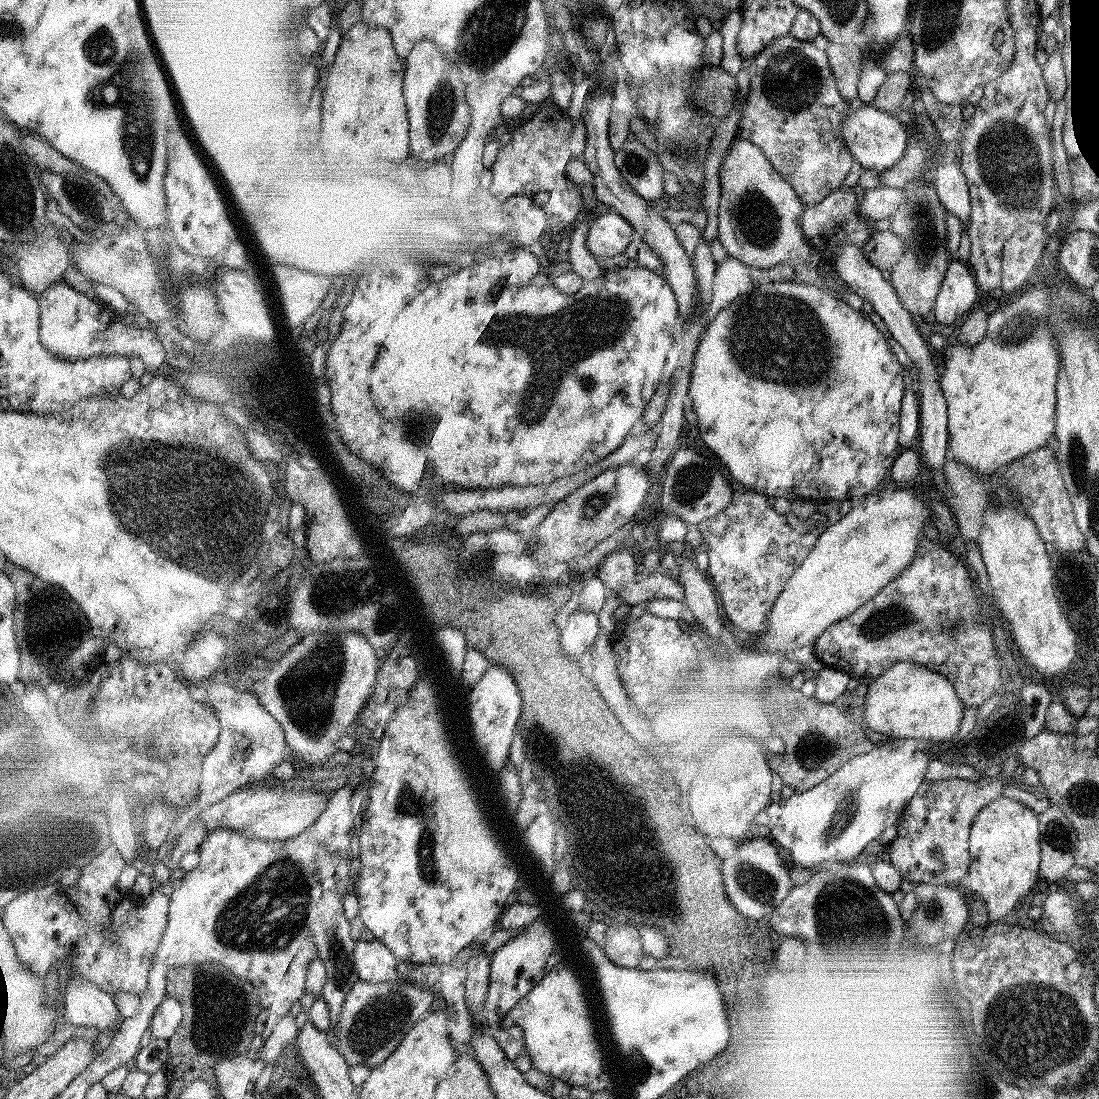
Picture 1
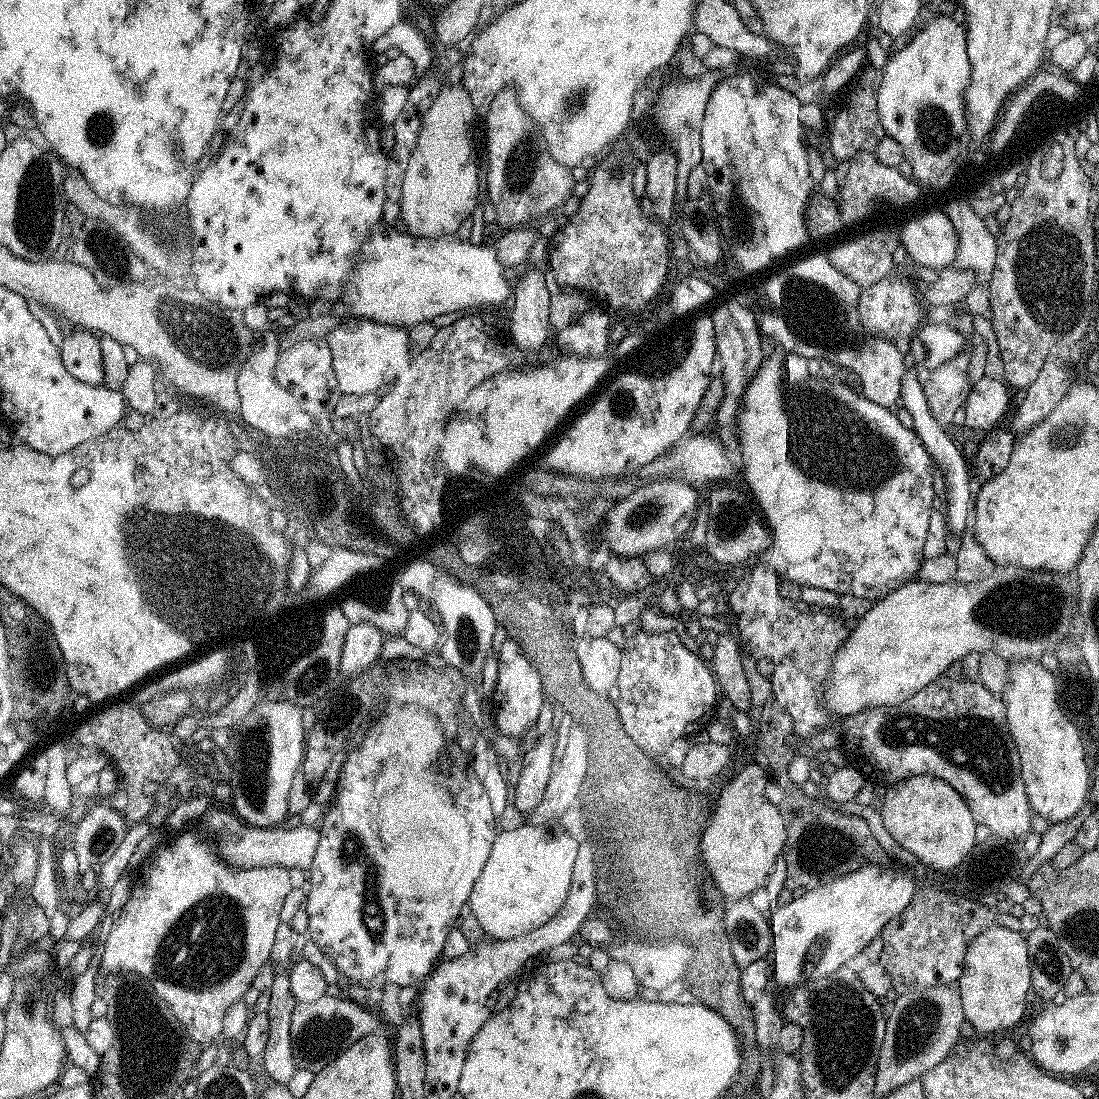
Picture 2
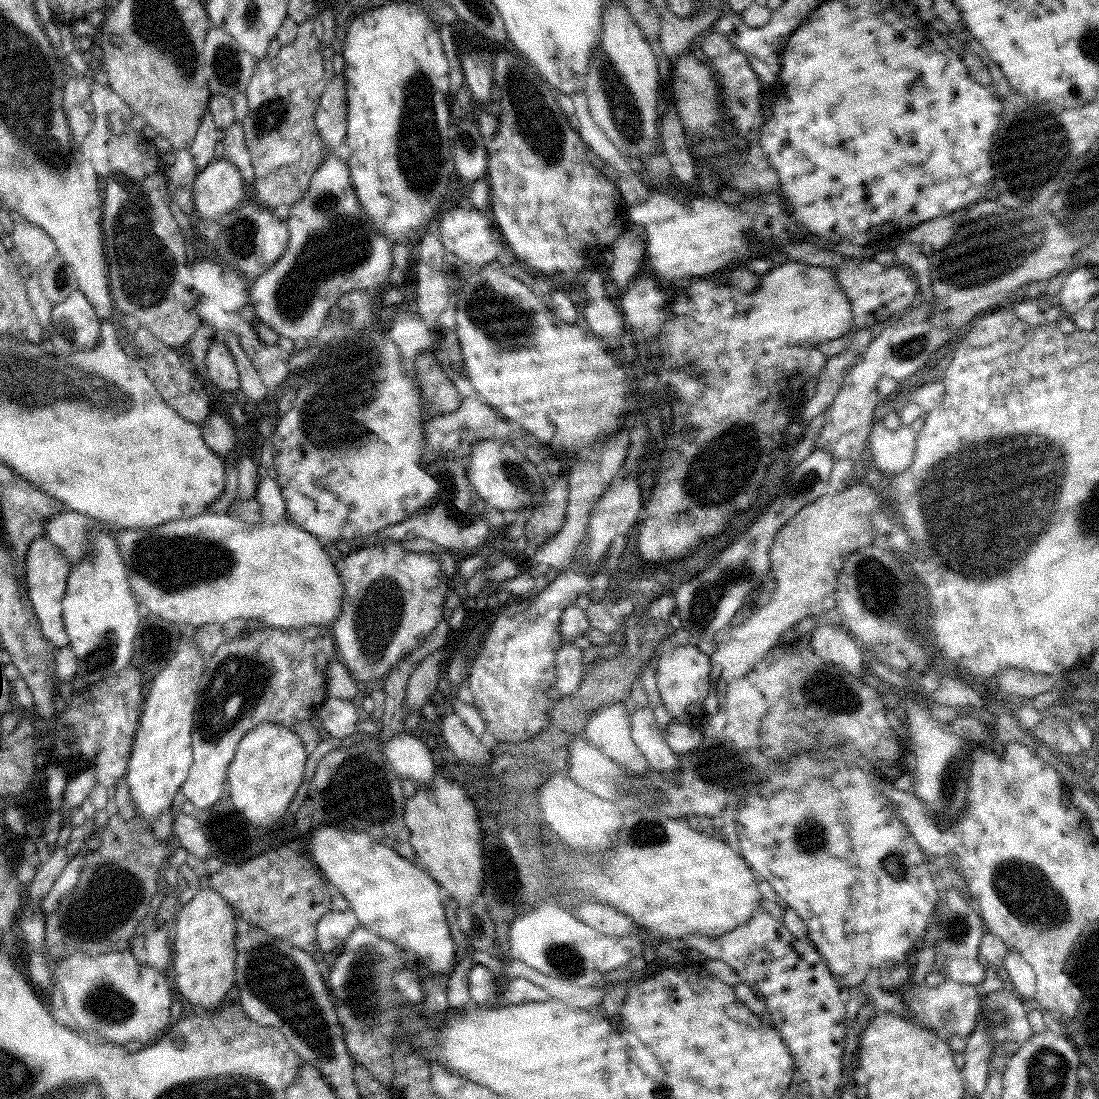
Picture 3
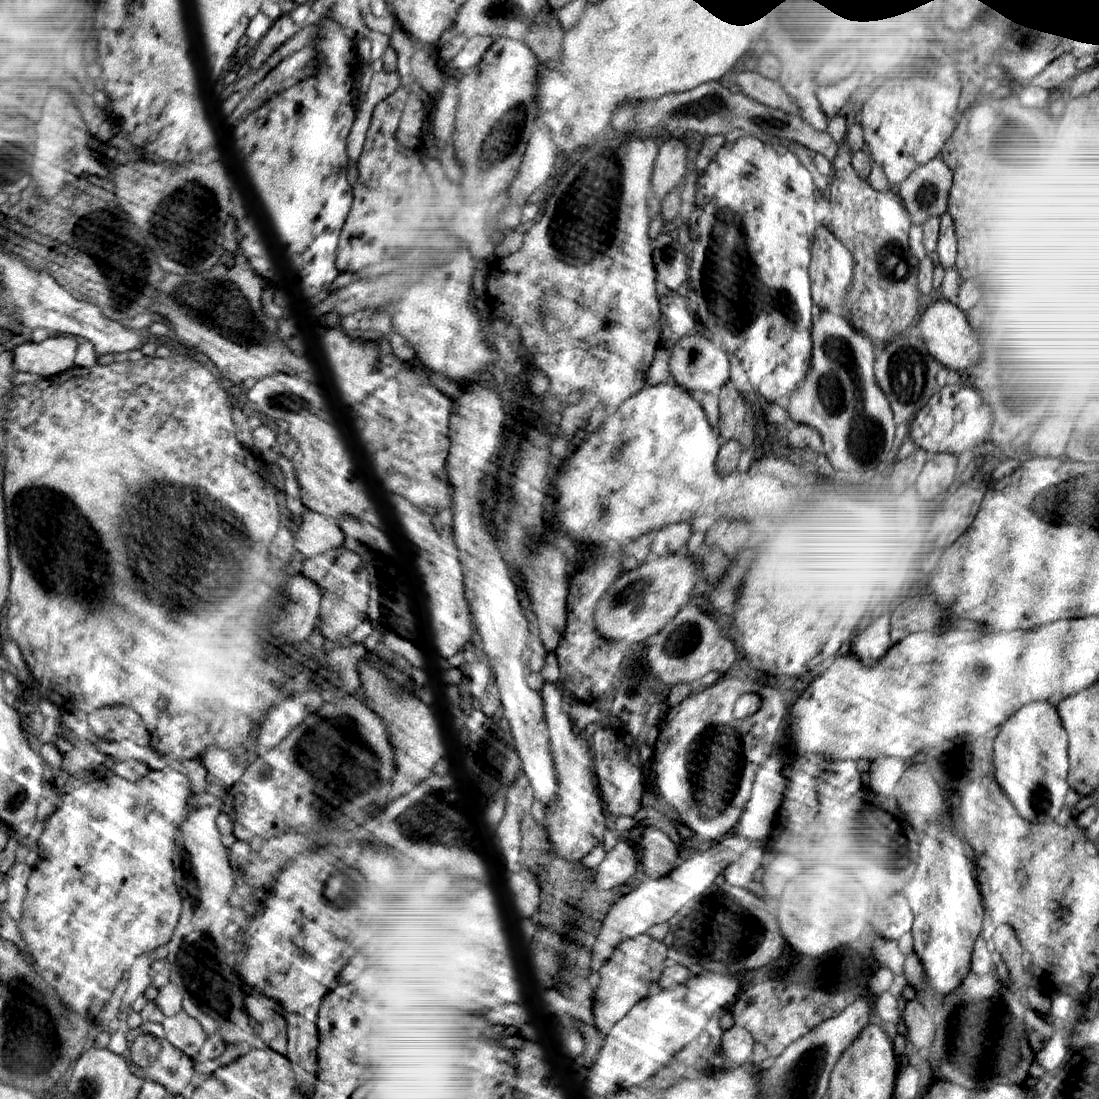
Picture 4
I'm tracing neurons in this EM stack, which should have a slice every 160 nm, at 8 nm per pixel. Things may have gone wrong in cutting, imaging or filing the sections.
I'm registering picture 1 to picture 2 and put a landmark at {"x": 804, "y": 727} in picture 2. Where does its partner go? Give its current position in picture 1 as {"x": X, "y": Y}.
{"x": 794, "y": 632}

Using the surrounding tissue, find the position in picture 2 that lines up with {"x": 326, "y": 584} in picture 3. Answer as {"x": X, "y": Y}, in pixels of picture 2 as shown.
{"x": 876, "y": 644}

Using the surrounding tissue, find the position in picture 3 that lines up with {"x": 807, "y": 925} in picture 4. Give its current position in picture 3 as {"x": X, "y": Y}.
{"x": 274, "y": 790}

